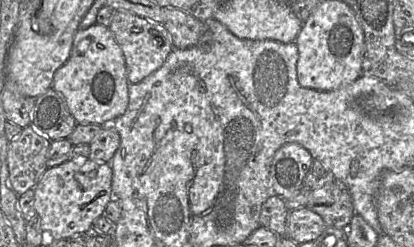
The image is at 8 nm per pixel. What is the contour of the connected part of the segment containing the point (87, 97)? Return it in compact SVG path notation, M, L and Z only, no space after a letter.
M93 24L75 33L68 60L58 68L52 87L62 95L78 124L110 126L129 103L127 68L123 51L106 26Z

